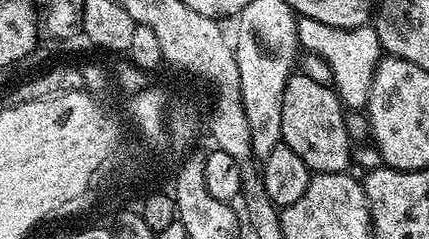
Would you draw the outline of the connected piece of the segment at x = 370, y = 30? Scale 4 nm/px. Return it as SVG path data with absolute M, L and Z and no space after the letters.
M300 16L300 46L305 53L318 55L326 60L332 75L331 87L335 88L341 104L348 110L364 110L368 106L368 95L376 64L382 58L380 39L375 27L365 26L354 29L340 29L328 26L314 18Z

